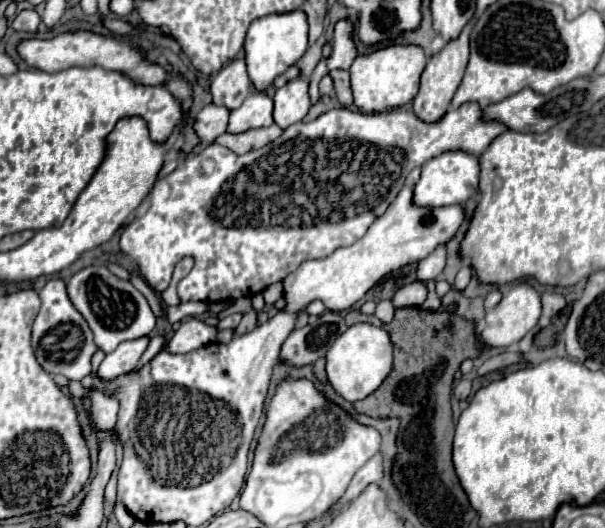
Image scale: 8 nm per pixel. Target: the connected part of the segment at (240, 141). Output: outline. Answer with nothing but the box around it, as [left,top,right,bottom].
[216,123,282,155]

